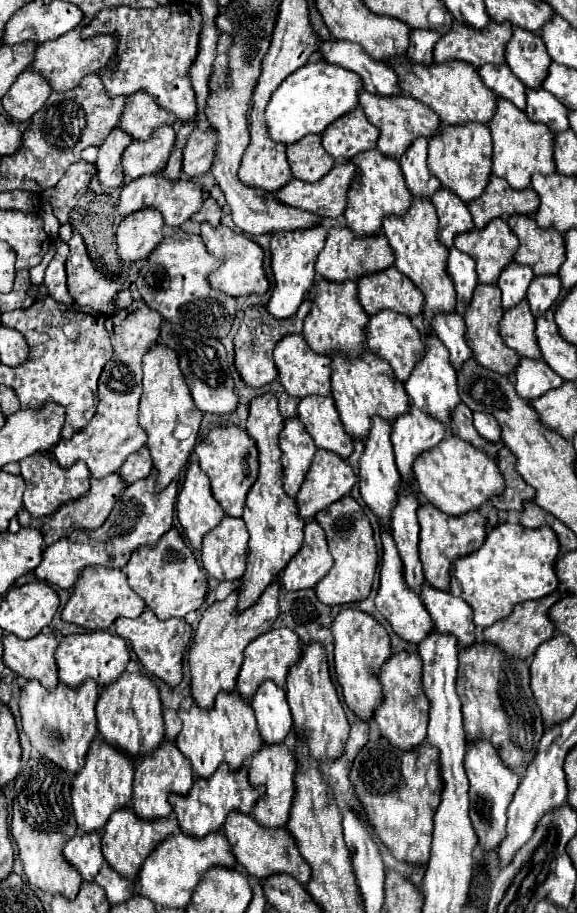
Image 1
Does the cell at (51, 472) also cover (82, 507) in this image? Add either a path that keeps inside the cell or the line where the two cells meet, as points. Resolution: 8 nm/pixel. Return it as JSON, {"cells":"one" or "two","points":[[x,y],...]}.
{"cells":"two","points":[[39,518],[54,514],[55,510],[58,510],[58,507],[64,505],[65,502],[74,501],[75,498],[86,494],[90,488],[90,477]]}

